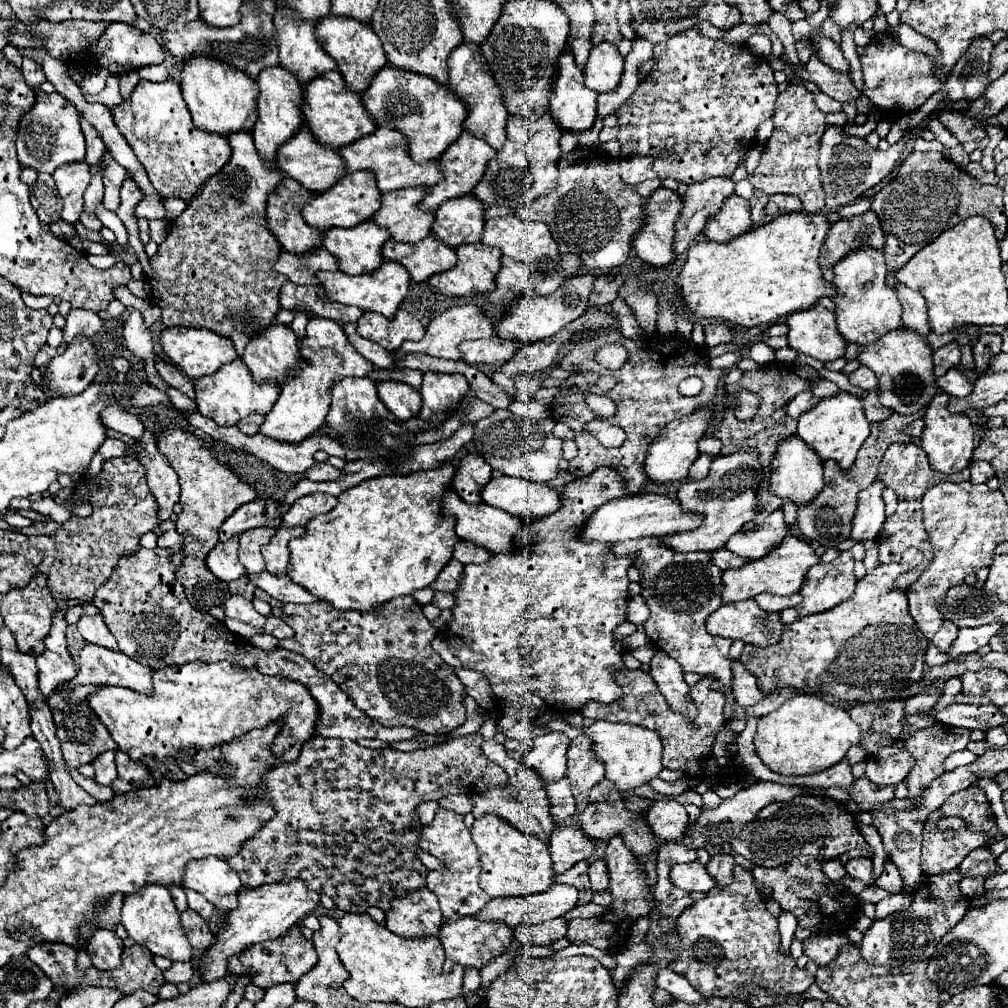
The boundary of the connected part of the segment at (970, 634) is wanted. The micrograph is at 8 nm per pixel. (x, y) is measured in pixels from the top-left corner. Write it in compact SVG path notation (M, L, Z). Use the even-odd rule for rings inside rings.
M992 622L992 624L978 626L978 628L960 628L958 638L956 638L952 650L948 652L948 656L954 658L954 656L960 656L960 654L976 652L978 648L986 646L988 640L1002 630L1002 626L1004 626L1002 622Z

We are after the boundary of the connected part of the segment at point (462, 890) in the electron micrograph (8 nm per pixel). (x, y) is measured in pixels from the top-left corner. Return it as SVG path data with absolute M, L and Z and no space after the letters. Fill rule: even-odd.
M438 810L436 818L432 824L422 828L420 836L420 848L442 860L448 870L446 872L428 872L428 888L438 896L440 910L444 918L448 920L458 920L462 916L472 916L478 914L486 904L488 896L484 890L478 886L478 876L480 876L480 852L470 836L470 830L464 826L462 816L450 810ZM434 882L434 884L432 884Z

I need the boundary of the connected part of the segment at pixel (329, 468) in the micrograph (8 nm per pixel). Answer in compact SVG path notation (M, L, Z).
M320 462L312 466L304 478L316 480L316 482L334 482L340 478L340 468L334 468L330 462Z

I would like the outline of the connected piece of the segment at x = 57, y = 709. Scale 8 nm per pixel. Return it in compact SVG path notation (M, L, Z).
M80 686L80 690L74 690L70 694L70 698L60 698L60 694L54 692L54 698L50 698L50 702L48 702L48 706L52 708L52 714L54 714L56 728L58 728L56 734L58 734L60 746L62 746L64 760L72 768L92 764L102 752L118 748L116 742L110 738L108 730L102 726L102 722L98 722L98 718L94 718L94 712L90 710L90 706L86 706L86 696L92 694L92 690L96 690L96 686Z

